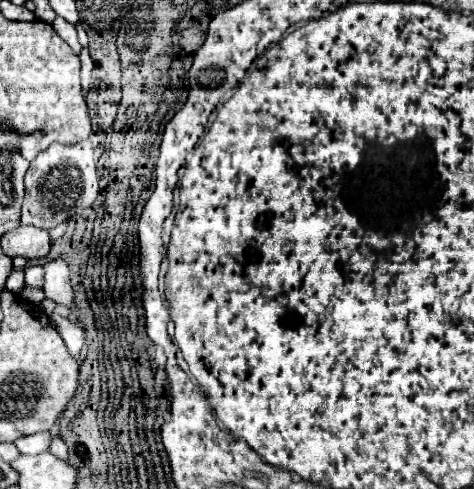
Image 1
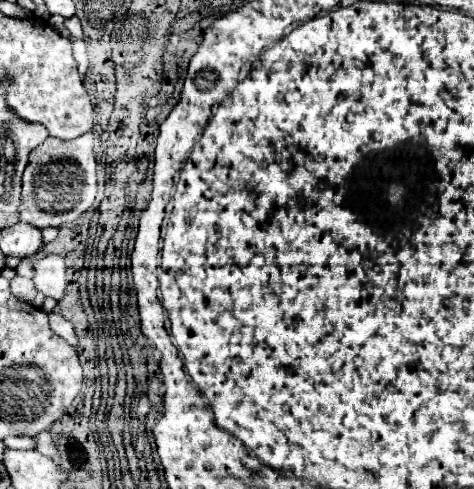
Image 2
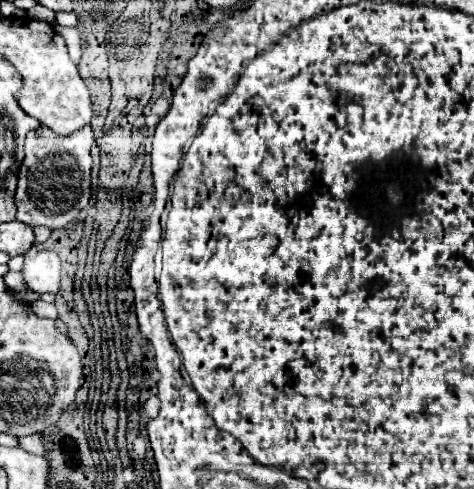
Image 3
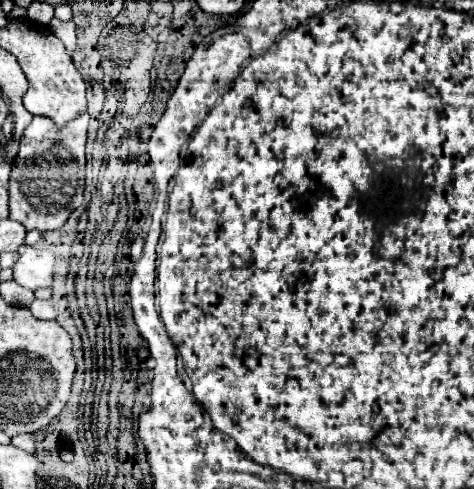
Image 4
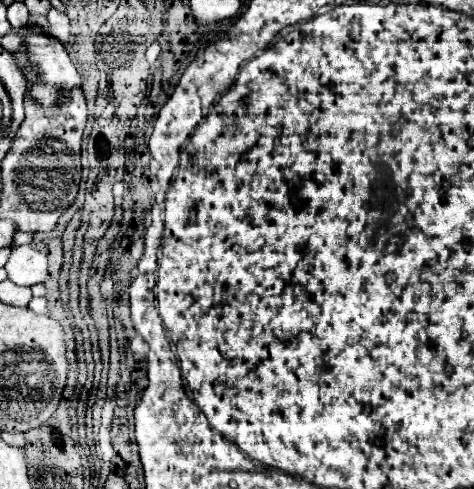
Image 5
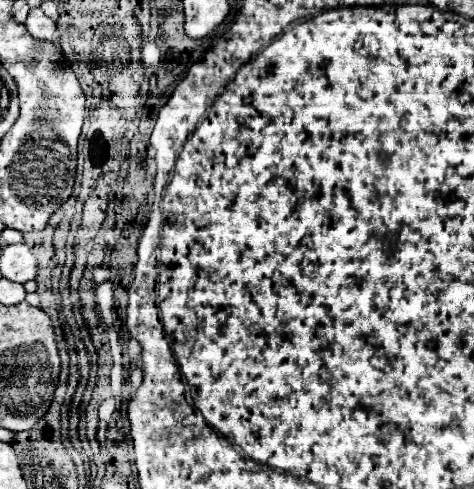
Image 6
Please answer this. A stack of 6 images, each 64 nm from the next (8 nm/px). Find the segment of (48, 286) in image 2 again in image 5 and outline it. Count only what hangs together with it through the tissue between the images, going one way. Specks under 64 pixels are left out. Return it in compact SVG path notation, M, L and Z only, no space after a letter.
M14 246L6 264L8 278L18 286L44 284L48 276L48 258L32 246Z

